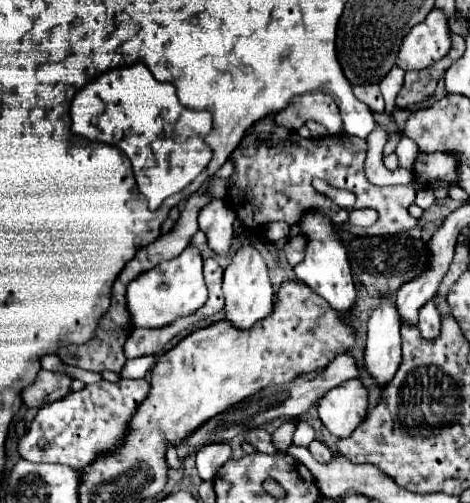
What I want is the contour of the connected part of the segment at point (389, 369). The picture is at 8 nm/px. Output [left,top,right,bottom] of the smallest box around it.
[365,298,401,386]

